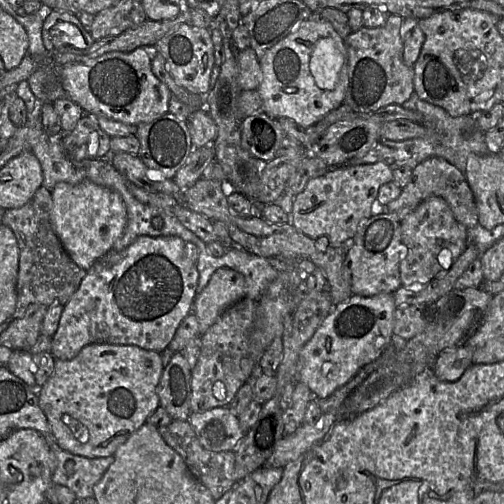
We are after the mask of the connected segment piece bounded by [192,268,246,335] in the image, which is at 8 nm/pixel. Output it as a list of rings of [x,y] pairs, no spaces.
[[[230,268],[217,269],[194,301],[192,313],[197,318],[200,335],[205,333],[229,306],[245,296],[246,281],[243,274]]]

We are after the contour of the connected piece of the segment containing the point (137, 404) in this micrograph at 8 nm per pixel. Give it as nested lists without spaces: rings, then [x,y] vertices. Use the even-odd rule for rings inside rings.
[[[89,344],[84,346],[80,352],[71,360],[55,359],[55,368],[51,376],[40,388],[38,403],[44,412],[50,426],[50,436],[59,447],[74,455],[87,458],[98,458],[113,456],[116,449],[123,444],[134,432],[144,423],[148,422],[149,416],[160,406],[160,399],[157,394],[157,386],[163,373],[161,353],[142,349],[136,345],[118,344]]]

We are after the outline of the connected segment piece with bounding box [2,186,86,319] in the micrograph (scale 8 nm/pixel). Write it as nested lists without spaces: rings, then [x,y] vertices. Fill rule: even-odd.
[[[40,186],[26,204],[4,211],[2,223],[13,231],[19,248],[17,303],[10,319],[22,317],[27,307],[34,303],[46,307],[65,305],[86,274],[84,269],[72,261],[57,237],[50,221],[51,210],[51,191]]]

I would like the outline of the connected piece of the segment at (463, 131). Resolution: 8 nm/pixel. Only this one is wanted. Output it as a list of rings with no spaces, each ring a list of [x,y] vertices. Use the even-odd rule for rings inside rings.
[[[415,93],[402,104],[402,107],[421,113],[424,119],[422,125],[427,130],[436,131],[436,135],[402,141],[379,140],[382,145],[395,149],[394,161],[390,165],[392,169],[405,166],[412,170],[428,158],[440,157],[464,174],[470,154],[485,155],[490,153],[484,141],[485,132],[478,127],[477,115],[452,117],[443,108],[421,100]]]

